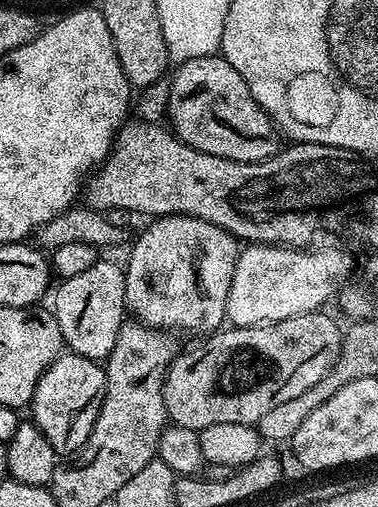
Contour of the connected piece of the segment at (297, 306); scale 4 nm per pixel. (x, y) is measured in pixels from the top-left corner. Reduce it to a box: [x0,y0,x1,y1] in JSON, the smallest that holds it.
[226,243,353,327]

